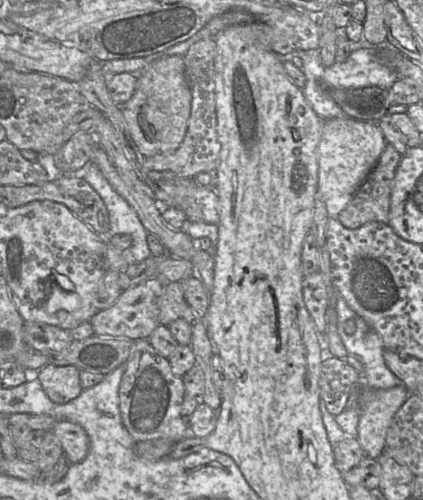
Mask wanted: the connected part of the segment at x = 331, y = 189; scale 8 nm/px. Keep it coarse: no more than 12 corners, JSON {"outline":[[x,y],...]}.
{"outline":[[326,120],[317,197],[337,218],[386,146],[375,122]]}

